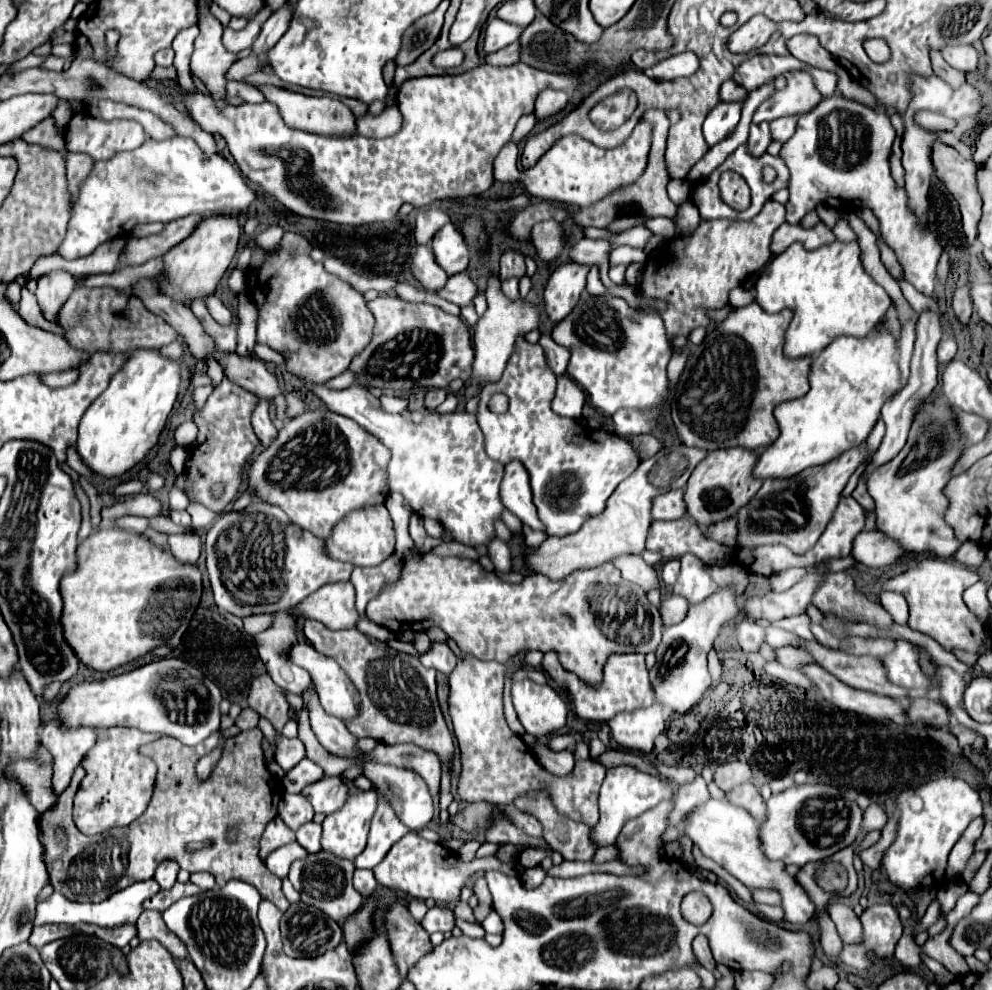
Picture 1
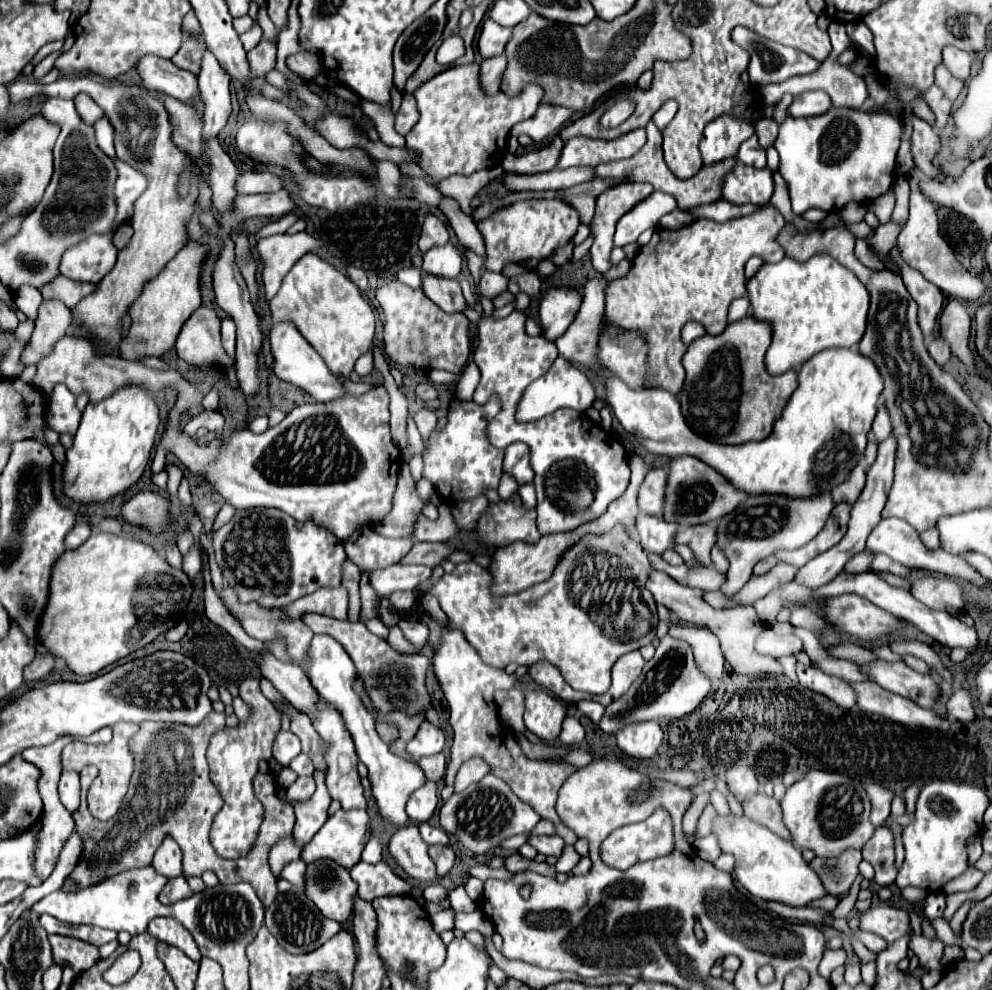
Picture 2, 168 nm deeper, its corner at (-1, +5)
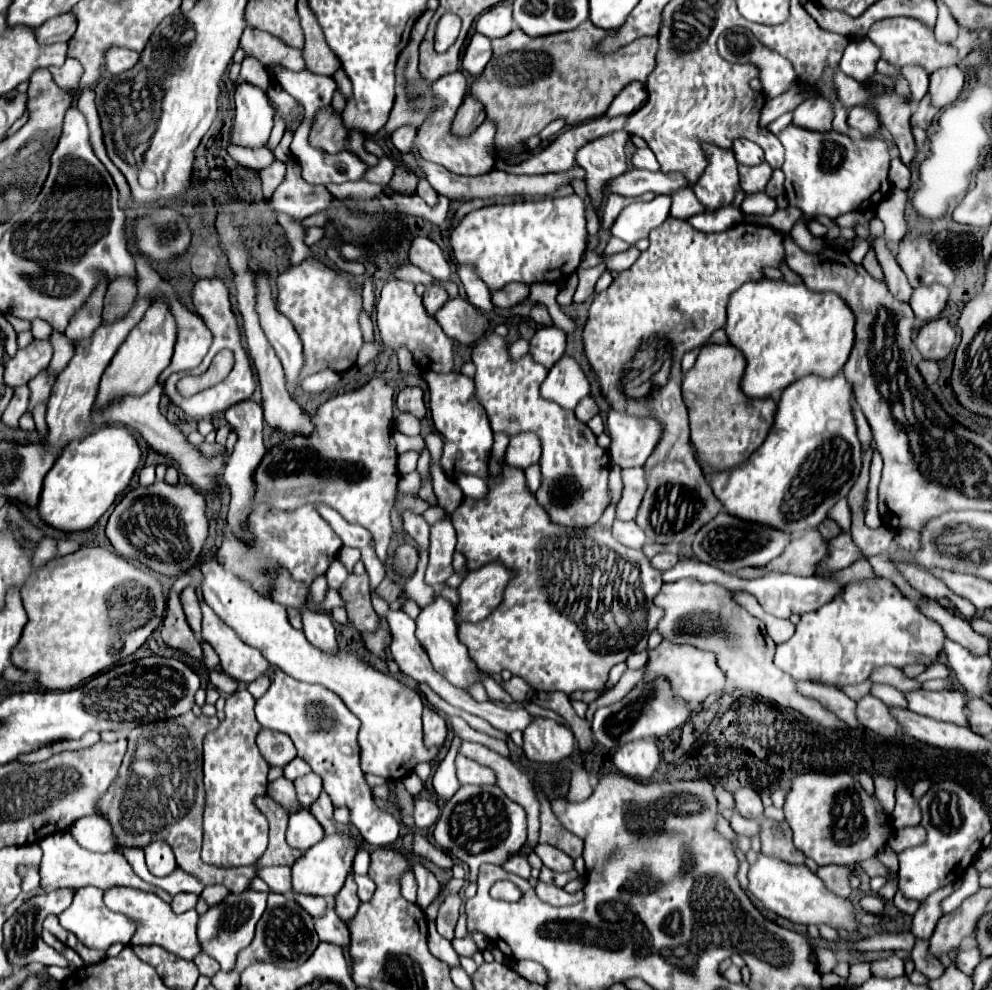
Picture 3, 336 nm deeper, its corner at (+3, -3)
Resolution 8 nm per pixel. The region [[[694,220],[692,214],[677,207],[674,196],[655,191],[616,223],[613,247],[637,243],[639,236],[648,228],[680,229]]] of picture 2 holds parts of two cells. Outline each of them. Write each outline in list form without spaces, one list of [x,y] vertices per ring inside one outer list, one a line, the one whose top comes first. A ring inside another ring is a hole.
[[[653,192],[646,200],[638,202],[632,211],[626,212],[616,223],[613,247],[637,243],[645,230],[657,227],[657,221],[660,221],[661,216],[672,212],[676,207],[676,199],[671,194]]]
[[[676,207],[672,212],[664,214],[661,216],[660,221],[657,221],[657,227],[662,227],[666,229],[680,229],[685,225],[692,223],[695,217],[692,214],[687,213],[686,210],[680,210]]]

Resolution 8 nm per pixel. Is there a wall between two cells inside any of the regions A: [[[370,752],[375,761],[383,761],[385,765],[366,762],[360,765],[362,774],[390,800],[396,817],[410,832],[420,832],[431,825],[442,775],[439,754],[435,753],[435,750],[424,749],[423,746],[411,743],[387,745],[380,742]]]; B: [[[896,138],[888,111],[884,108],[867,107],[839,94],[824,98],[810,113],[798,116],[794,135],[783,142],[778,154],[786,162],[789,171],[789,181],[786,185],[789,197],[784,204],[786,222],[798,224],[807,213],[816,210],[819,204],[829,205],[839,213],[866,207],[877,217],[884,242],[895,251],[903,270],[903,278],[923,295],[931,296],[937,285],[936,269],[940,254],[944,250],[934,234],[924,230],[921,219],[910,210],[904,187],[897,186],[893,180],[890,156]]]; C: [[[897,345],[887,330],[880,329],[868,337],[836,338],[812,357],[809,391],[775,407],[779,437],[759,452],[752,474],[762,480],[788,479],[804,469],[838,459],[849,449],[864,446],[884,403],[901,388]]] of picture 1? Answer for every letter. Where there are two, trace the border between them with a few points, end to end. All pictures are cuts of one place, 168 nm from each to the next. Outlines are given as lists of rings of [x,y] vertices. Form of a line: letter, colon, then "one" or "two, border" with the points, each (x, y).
A: two, border (385, 765), (393, 764), (414, 770), (427, 785), (428, 791), (435, 800)
B: one
C: one

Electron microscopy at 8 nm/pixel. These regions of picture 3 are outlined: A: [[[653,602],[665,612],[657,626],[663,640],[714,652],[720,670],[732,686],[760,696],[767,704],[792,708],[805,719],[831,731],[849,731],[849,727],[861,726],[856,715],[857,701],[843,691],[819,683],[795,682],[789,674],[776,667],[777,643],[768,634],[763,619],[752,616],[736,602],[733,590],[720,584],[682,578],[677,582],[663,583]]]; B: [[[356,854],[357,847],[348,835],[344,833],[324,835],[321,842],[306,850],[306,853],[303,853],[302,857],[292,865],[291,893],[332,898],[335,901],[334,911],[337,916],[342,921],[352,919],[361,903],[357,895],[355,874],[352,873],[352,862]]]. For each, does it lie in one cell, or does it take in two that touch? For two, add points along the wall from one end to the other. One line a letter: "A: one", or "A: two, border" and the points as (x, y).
A: two, border (796, 682), (796, 687), (801, 692), (820, 700), (849, 726)
B: two, border (351, 871), (345, 876), (341, 888), (332, 898)

